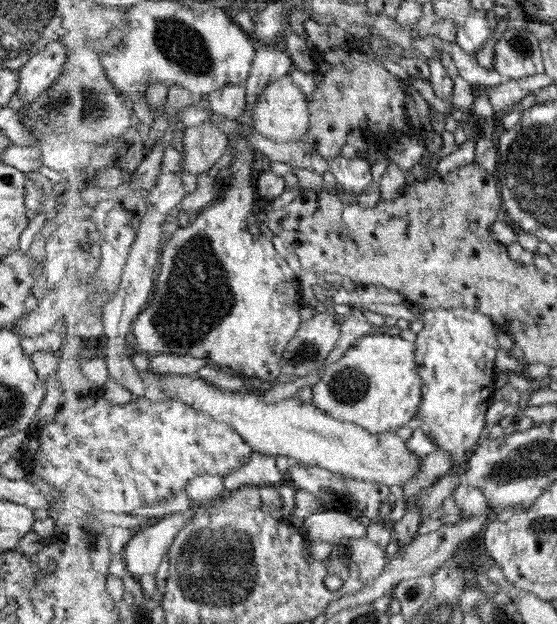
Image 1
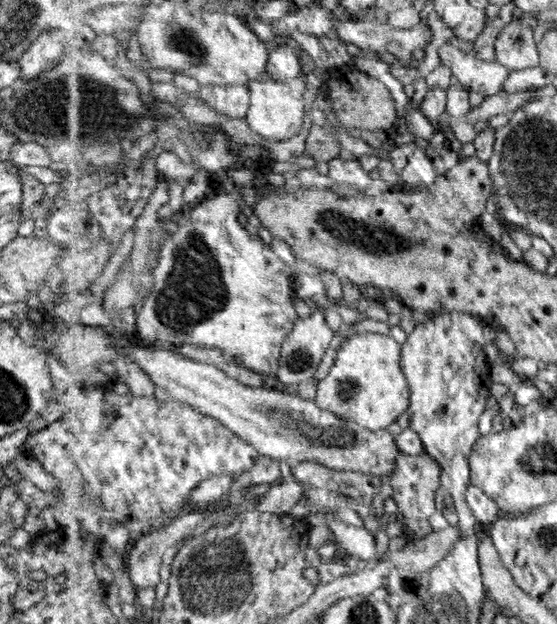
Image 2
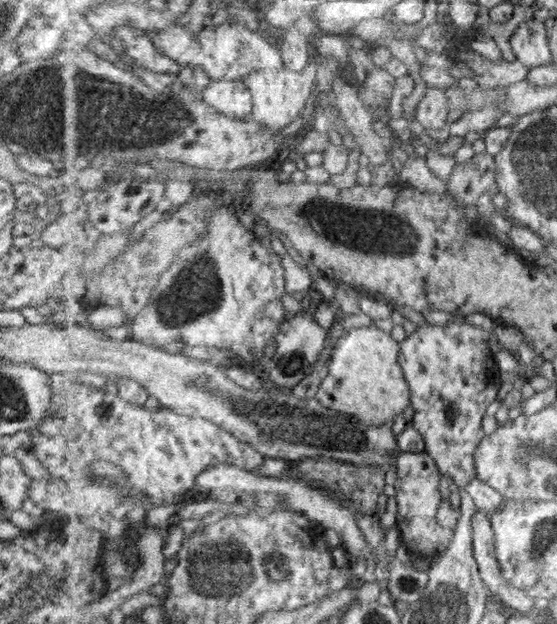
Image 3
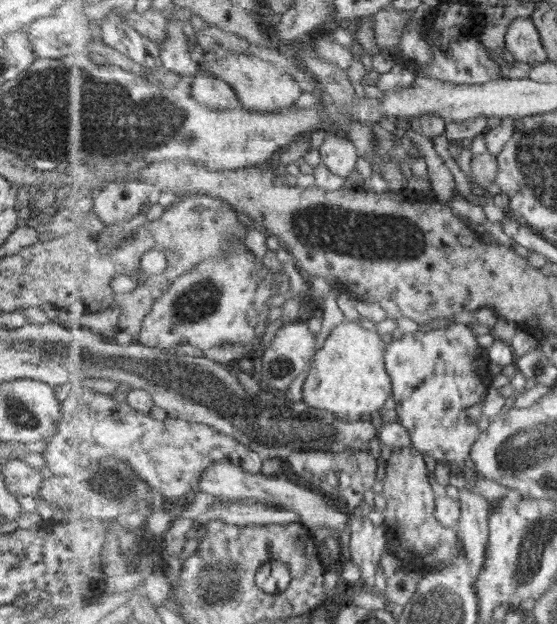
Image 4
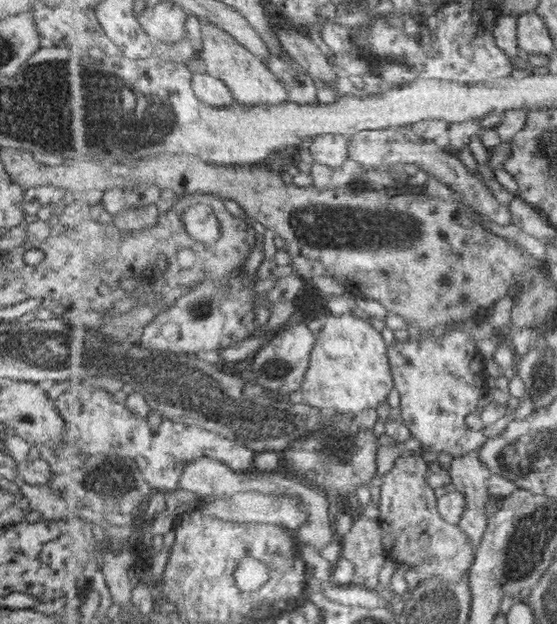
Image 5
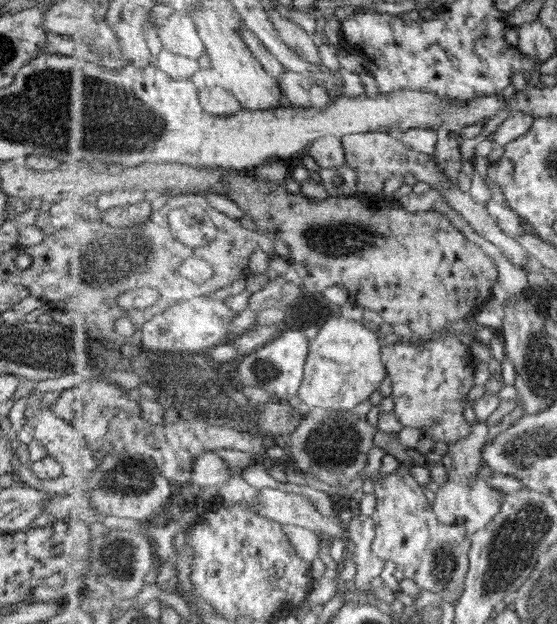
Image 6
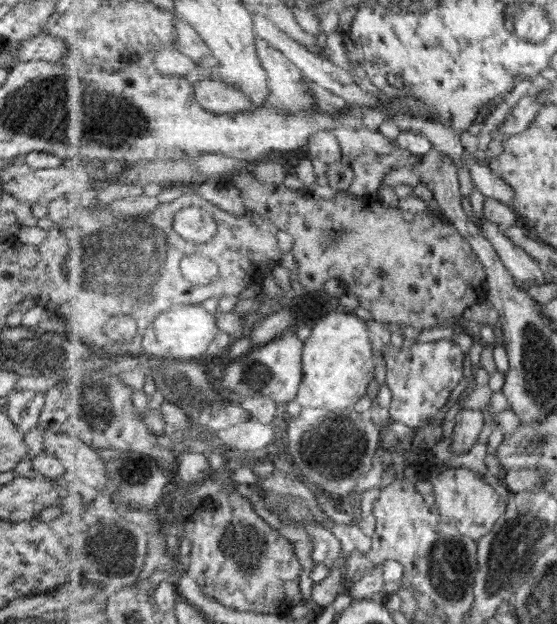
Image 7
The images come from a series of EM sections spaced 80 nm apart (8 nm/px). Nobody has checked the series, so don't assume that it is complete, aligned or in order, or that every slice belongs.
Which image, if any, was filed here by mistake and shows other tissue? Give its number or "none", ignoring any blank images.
none

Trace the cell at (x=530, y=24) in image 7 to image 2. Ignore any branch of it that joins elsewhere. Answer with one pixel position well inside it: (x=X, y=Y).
(x=515, y=47)

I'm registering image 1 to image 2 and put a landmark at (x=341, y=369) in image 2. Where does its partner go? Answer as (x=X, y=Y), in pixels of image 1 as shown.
(x=341, y=366)

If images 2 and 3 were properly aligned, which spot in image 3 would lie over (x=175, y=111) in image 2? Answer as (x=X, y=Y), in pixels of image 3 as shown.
(x=182, y=113)

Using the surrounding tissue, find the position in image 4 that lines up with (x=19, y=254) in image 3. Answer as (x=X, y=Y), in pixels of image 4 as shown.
(x=22, y=249)

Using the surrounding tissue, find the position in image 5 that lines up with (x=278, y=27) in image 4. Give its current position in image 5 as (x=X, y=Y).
(x=271, y=27)

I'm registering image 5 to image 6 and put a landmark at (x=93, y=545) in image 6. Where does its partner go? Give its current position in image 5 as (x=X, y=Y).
(x=88, y=538)

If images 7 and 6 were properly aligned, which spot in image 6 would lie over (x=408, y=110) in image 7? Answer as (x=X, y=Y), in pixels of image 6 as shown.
(x=407, y=113)

